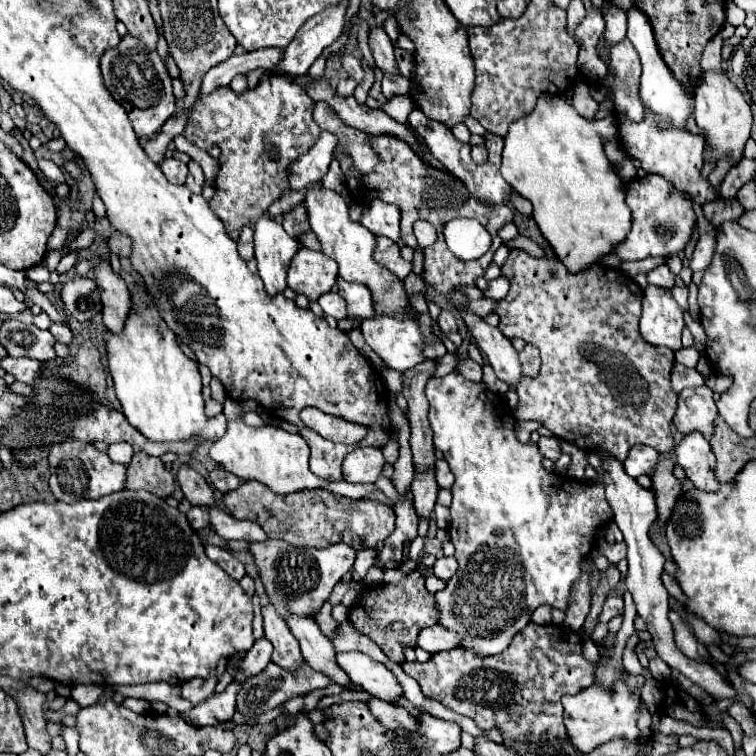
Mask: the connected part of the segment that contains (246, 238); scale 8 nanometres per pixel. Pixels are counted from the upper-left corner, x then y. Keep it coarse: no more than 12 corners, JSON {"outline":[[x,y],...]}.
{"outline":[[243,227],[237,245],[245,261],[253,259],[253,229]]}

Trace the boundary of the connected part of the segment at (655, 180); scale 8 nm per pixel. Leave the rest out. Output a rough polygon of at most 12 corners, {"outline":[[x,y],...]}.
{"outline":[[665,177],[627,185],[633,229],[621,261],[677,255],[697,223]]}

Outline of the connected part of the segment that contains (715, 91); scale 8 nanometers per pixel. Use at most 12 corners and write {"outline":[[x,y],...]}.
{"outline":[[705,71],[695,119],[711,153],[702,177],[743,159],[751,109],[725,71]]}

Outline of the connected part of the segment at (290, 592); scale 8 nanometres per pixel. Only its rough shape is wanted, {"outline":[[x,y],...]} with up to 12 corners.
{"outline":[[253,543],[269,603],[313,617],[355,549]]}

